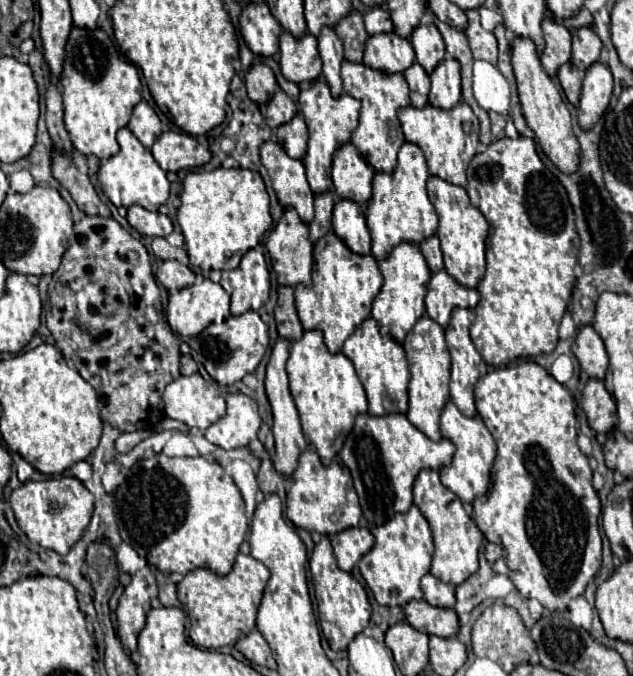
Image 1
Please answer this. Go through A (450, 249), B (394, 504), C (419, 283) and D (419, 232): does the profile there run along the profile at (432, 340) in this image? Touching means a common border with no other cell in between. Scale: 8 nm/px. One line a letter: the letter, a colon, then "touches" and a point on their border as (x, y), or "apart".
A: apart
B: touches (420, 430)
C: touches (412, 328)
D: apart

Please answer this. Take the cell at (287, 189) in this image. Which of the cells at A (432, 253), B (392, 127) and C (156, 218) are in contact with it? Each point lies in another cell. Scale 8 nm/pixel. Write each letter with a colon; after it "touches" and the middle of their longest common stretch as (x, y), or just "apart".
A: apart
B: apart
C: apart

